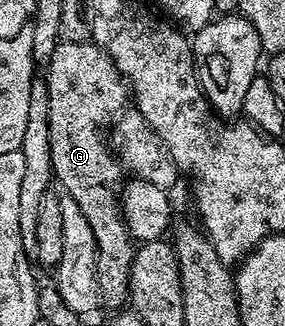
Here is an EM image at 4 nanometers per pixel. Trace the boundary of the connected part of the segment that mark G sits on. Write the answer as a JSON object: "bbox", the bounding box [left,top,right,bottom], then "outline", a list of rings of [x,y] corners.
{"bbox":[45,40,137,301],"outline":[[[60,40],[59,46],[53,51],[50,61],[46,64],[47,74],[45,80],[47,82],[47,94],[49,95],[50,107],[49,107],[49,138],[51,140],[52,147],[52,171],[54,173],[54,180],[63,184],[62,192],[75,200],[77,207],[81,207],[81,215],[85,215],[85,219],[89,223],[91,230],[95,235],[95,242],[99,247],[99,287],[104,298],[107,297],[111,301],[123,301],[128,300],[129,294],[127,288],[129,287],[129,275],[131,274],[131,264],[135,259],[135,250],[137,248],[136,242],[133,240],[131,232],[127,230],[127,222],[123,219],[121,207],[117,198],[115,197],[115,188],[120,185],[124,180],[123,173],[125,174],[124,166],[121,164],[118,156],[113,152],[112,146],[103,138],[103,128],[107,124],[110,126],[112,122],[116,120],[128,108],[129,105],[129,86],[126,80],[119,73],[119,68],[113,63],[113,59],[107,52],[100,49],[98,45],[91,41],[82,41],[81,43],[73,43],[72,41]]]}

